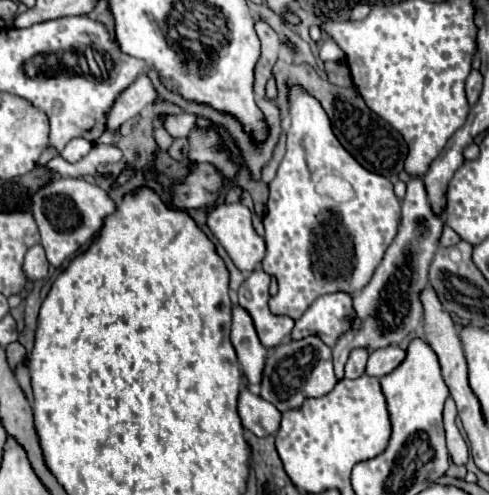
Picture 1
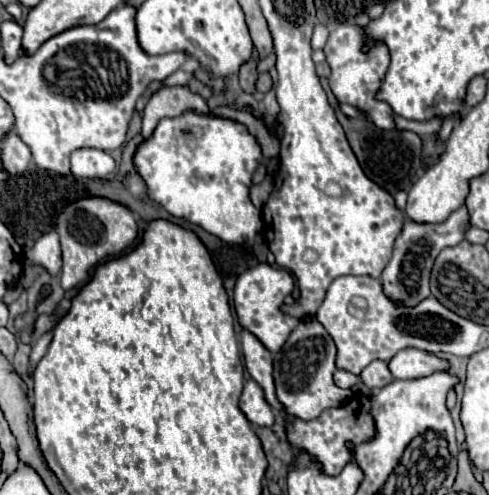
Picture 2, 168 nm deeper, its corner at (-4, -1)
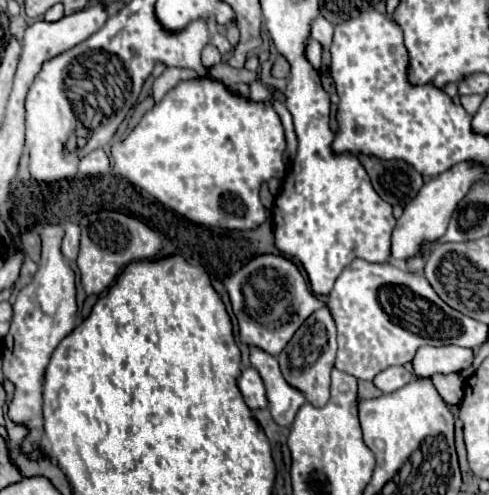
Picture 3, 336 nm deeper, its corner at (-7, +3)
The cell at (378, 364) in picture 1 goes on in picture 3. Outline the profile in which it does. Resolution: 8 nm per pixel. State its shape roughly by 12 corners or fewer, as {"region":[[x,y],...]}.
{"region":[[420,347],[414,375],[458,373],[472,363],[464,347]]}

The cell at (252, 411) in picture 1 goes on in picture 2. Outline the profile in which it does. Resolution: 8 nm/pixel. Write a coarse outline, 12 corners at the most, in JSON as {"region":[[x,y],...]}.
{"region":[[245,381],[239,407],[253,425],[271,427],[275,421],[263,389]]}

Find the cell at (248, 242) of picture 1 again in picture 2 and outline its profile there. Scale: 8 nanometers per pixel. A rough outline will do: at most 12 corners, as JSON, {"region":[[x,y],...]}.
{"region":[[185,111],[137,145],[149,199],[253,245],[261,145]]}

